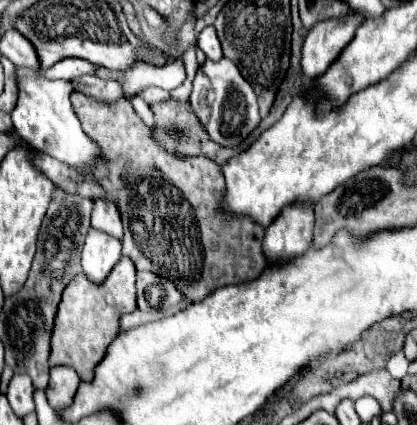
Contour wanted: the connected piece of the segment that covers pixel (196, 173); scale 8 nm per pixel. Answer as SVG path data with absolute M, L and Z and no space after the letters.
M74 91L72 93L72 107L78 115L82 129L104 149L104 155L108 157L108 169L100 169L100 177L86 179L80 177L74 169L68 169L64 163L58 163L50 159L48 155L42 155L36 159L36 165L52 177L54 185L68 189L72 193L78 193L82 197L104 197L104 199L116 199L122 211L124 221L124 239L122 239L122 255L130 257L134 267L138 271L150 271L158 277L164 277L172 281L178 291L188 299L190 303L202 301L206 295L210 295L214 289L232 285L232 283L246 283L256 279L262 269L266 267L264 255L262 255L262 237L264 229L260 225L252 225L248 219L236 219L236 217L224 217L220 213L220 197L224 191L224 175L220 171L220 165L210 161L208 157L188 157L188 159L176 159L170 153L164 153L156 143L148 137L148 125L134 113L128 99L120 99L118 103L104 105L98 103L84 93Z

